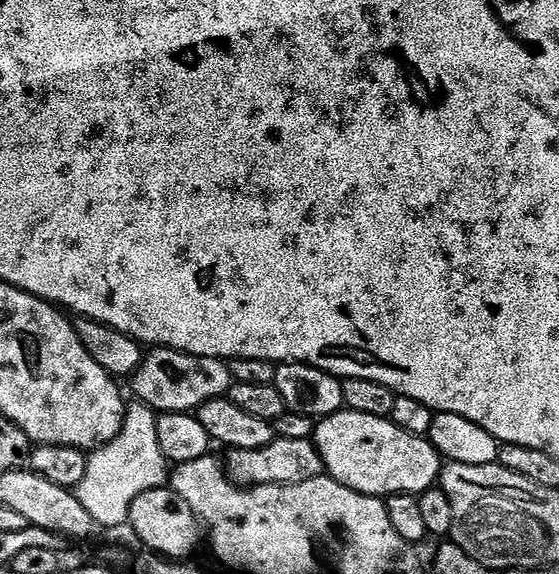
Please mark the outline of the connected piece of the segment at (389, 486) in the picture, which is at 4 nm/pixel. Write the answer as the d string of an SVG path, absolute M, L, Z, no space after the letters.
M344 409L316 422L313 441L321 453L324 472L341 485L362 495L376 497L414 495L418 497L423 492L432 490L439 482L441 456L430 438L405 433L405 429L391 422L390 418L369 417L365 413Z

